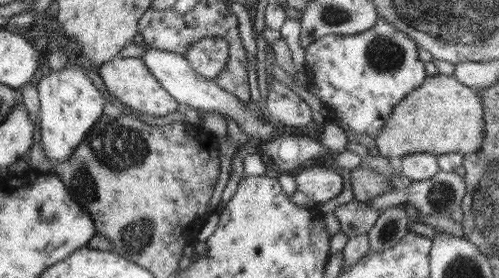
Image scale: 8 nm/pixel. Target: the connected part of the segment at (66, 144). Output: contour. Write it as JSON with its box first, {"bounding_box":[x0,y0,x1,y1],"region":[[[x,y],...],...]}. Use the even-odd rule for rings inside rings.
{"bounding_box":[37,62,106,165],"region":[[[67,62],[66,67],[58,71],[48,70],[48,76],[43,76],[37,84],[40,100],[40,135],[42,149],[52,165],[64,163],[70,159],[74,149],[82,143],[90,127],[104,115],[106,102],[90,77],[84,73],[80,65]]]}

